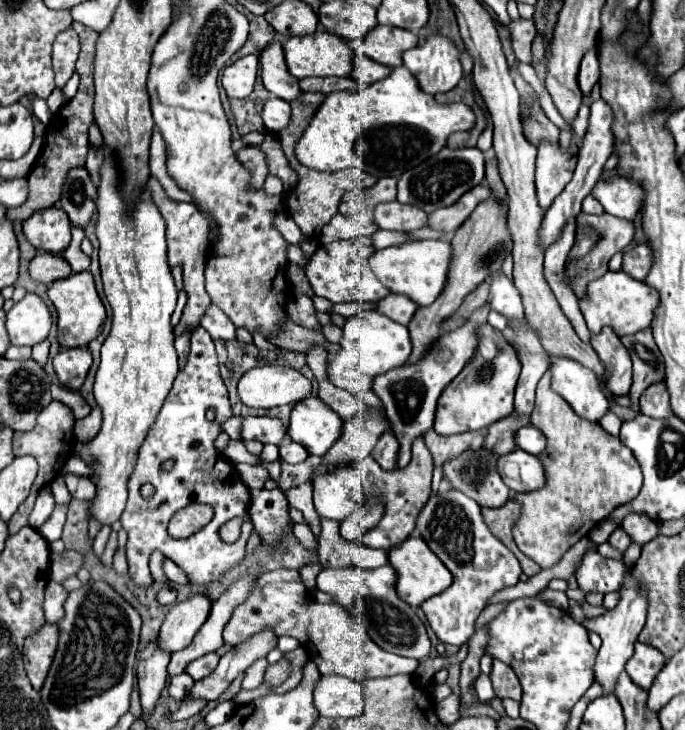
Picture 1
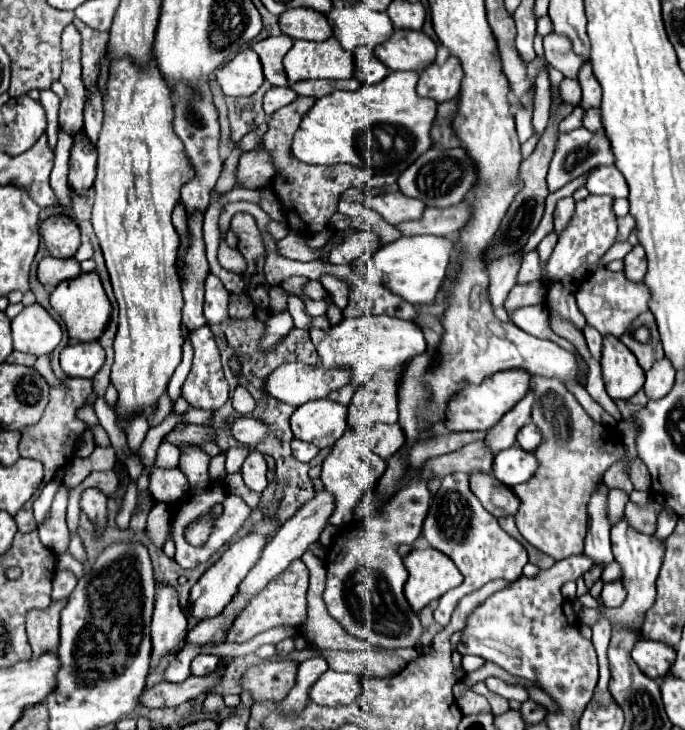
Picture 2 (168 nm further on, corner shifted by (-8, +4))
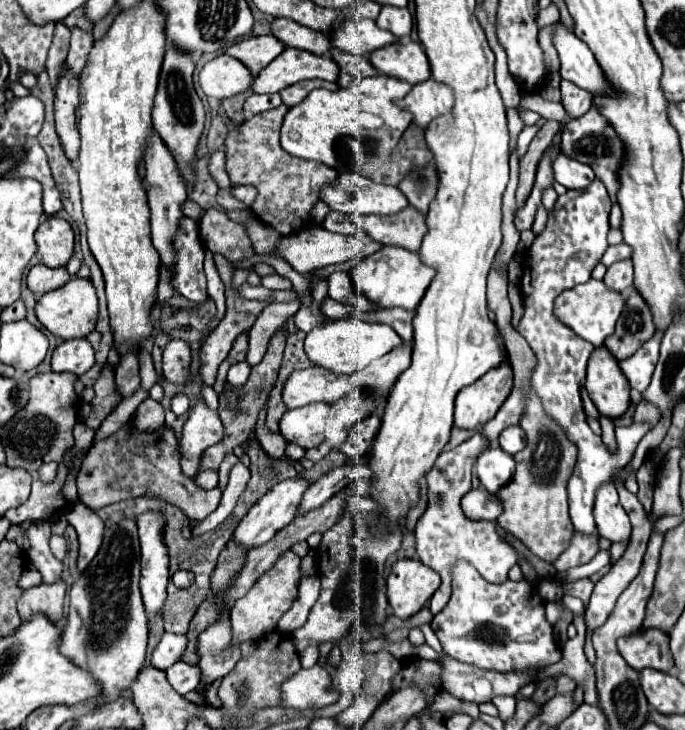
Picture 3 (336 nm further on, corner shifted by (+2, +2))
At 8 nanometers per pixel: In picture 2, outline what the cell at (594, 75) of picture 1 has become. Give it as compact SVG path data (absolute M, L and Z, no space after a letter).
M584 64L578 72L578 82L582 86L582 98L580 98L580 108L590 110L600 106L600 84L596 82L590 64Z

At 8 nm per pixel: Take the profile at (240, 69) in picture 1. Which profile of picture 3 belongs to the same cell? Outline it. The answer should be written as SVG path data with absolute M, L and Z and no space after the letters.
M216 56L214 60L206 62L200 70L200 88L206 96L214 98L230 98L236 96L252 86L254 78L246 72L240 60L232 56Z

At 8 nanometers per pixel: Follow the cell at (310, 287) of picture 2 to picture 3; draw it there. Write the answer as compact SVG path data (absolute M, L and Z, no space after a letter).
M264 276L262 286L272 288L272 290L280 290L280 288L292 288L292 282L282 276Z

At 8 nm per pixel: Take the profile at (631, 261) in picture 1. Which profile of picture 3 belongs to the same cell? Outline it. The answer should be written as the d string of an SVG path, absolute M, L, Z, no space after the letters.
M620 260L620 262L614 262L606 276L604 276L604 282L608 288L612 290L618 290L618 292L624 292L628 286L632 286L632 260Z

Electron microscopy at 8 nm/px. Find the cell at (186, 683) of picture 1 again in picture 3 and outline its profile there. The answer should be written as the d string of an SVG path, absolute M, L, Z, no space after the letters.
M166 632L152 654L152 666L166 672L172 664L176 664L182 658L184 650L186 650L186 636Z

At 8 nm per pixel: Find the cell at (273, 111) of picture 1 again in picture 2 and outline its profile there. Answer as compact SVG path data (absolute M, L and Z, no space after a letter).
M272 86L266 94L264 94L264 112L266 116L274 114L274 110L280 110L284 106L288 106L290 102L296 100L296 92L292 88L278 88L278 86Z

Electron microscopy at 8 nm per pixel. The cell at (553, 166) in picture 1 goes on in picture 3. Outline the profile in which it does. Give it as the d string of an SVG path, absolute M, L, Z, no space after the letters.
M590 108L590 112L586 112L584 116L572 118L564 124L562 154L568 158L578 158L580 162L584 160L594 170L594 174L604 182L612 202L616 202L616 190L618 190L616 168L618 168L620 160L624 158L624 146L620 142L620 138L616 136L614 128L610 128L610 124L596 112L596 108Z

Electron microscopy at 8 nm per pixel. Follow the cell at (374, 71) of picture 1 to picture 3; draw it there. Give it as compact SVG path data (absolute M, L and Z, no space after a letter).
M332 48L330 54L332 54L334 62L340 66L340 78L338 78L338 84L340 86L348 86L354 80L360 80L360 78L366 78L366 76L374 76L376 74L374 66L368 60L364 60L364 58L352 56L352 54L342 52L338 48Z

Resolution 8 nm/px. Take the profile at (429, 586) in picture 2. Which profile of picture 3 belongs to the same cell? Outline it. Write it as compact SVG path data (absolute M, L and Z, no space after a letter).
M400 558L388 576L388 602L402 620L416 614L438 590L440 576L418 558Z

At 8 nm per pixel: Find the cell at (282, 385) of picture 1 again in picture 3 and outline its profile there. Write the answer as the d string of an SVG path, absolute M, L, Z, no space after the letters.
M322 366L294 370L282 388L286 408L300 408L312 402L334 404L350 390L350 380Z

